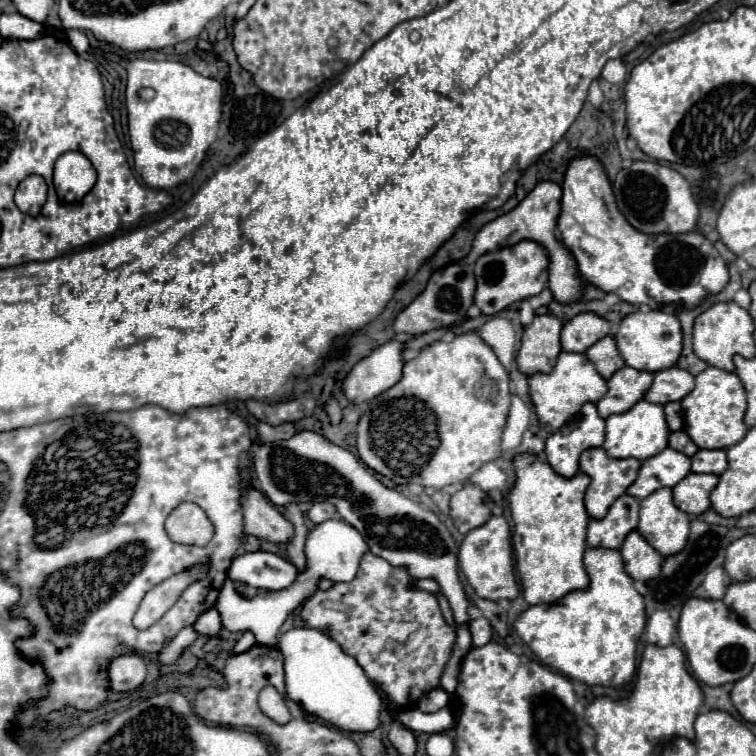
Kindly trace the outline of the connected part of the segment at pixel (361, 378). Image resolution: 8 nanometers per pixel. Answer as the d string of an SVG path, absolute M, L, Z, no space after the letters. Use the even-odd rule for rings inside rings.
M392 339L354 365L344 379L344 393L352 403L364 403L396 385L402 375L404 343Z

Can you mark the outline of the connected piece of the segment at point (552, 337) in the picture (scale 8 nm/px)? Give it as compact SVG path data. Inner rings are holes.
M536 315L532 325L524 329L516 363L526 377L552 371L552 367L556 365L556 357L562 351L560 331L562 321L554 315Z

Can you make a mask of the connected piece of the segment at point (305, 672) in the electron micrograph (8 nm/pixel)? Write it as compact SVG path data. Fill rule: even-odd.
M300 627L290 629L280 637L278 649L284 655L286 695L302 705L302 709L342 731L370 733L380 725L380 711L384 707L382 697L356 659L346 655L334 639L316 629Z

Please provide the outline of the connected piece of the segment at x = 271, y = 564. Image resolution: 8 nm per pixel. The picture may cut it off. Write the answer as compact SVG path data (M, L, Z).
M266 551L234 557L228 571L228 579L244 581L250 587L266 591L280 591L290 587L296 581L296 575L298 571L290 561Z

